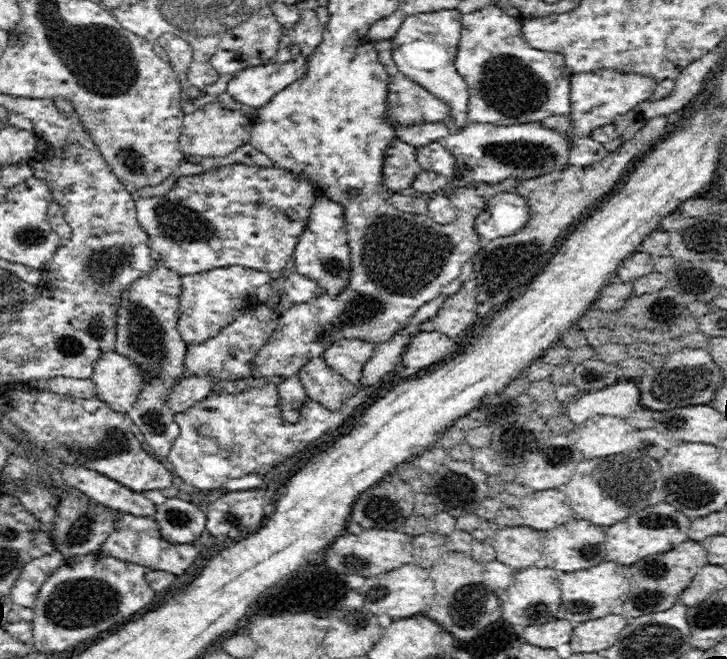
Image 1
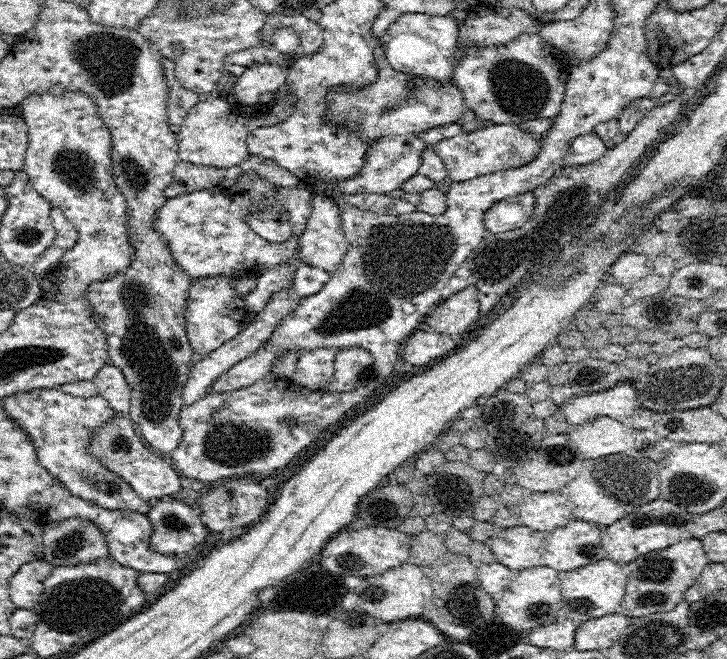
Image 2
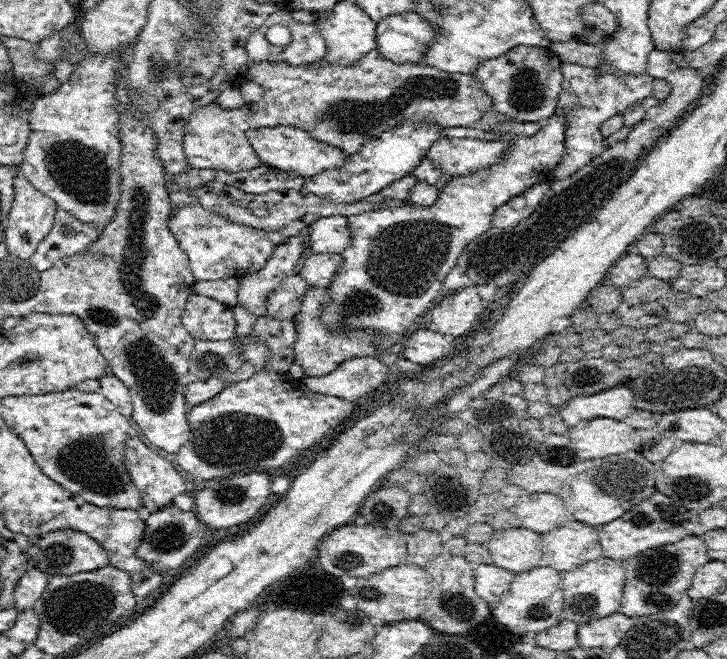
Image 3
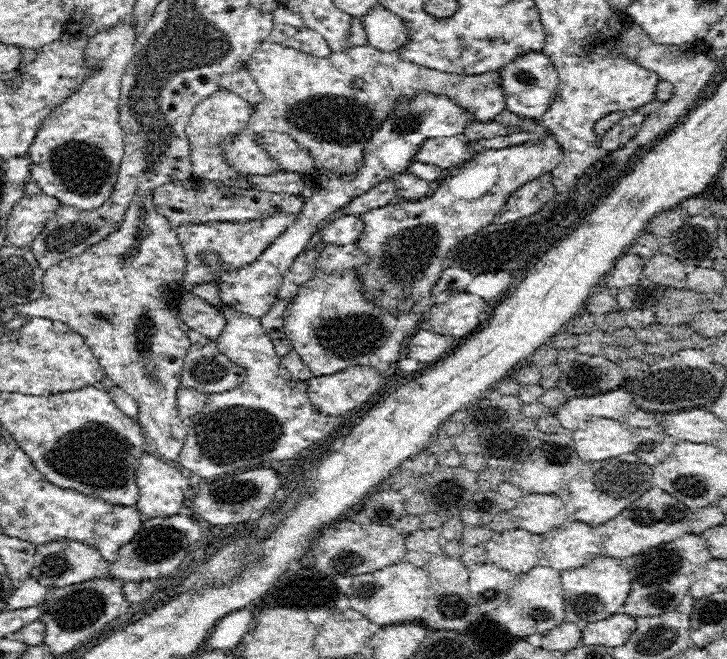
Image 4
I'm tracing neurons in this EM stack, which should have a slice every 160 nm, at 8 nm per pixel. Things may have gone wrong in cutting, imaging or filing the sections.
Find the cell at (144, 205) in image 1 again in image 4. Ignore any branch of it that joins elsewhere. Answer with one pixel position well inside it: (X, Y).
(239, 244)

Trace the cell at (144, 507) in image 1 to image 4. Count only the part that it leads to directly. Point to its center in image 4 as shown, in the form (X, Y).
(79, 440)

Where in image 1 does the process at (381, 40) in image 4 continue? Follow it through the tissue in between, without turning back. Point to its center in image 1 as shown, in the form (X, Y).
(424, 49)

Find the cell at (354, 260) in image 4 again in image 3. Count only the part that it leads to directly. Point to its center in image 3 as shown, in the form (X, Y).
(319, 269)

